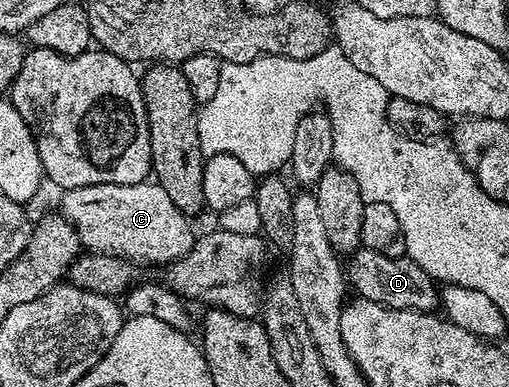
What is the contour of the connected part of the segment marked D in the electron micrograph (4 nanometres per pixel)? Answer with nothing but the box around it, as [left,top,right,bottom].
[346,248,440,312]

